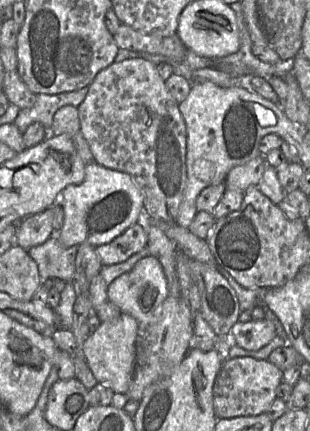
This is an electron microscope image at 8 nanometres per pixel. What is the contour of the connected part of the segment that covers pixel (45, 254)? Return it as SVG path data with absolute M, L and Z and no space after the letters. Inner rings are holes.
M53 229L53 234L44 243L31 247L30 249L27 250L27 252L33 258L33 260L37 263L39 275L42 280L60 278L63 281L68 282L68 281L71 281L71 279L73 278L76 272L75 260L76 260L77 250L78 250L77 245L65 247L54 235L54 229Z

